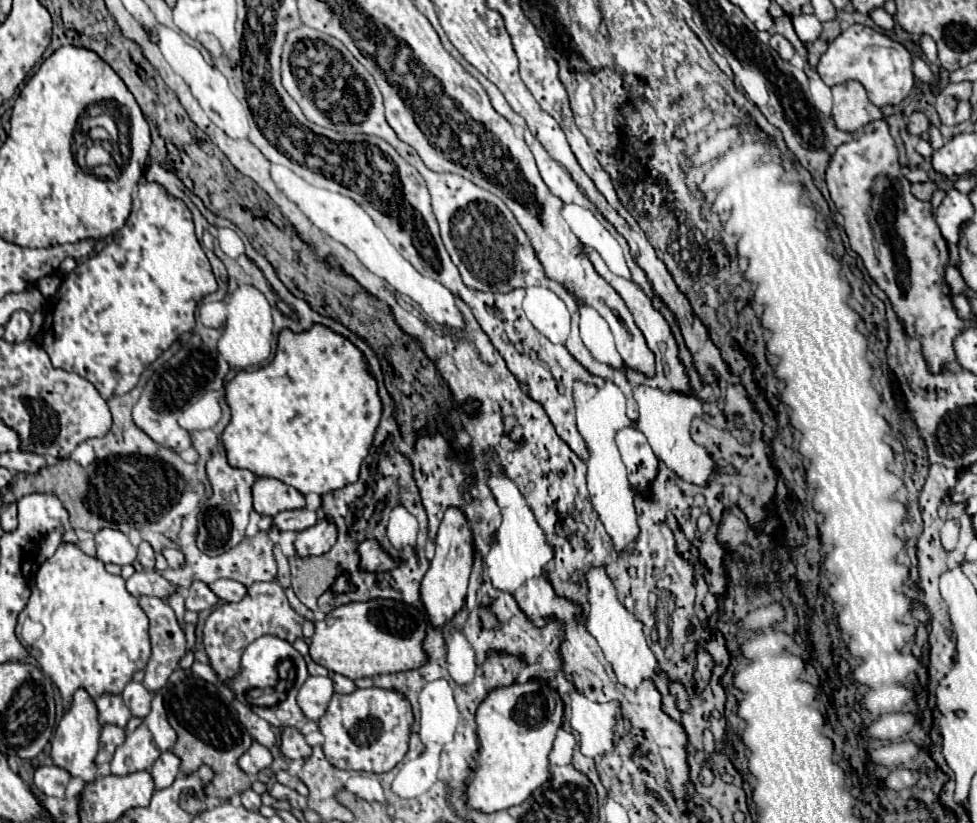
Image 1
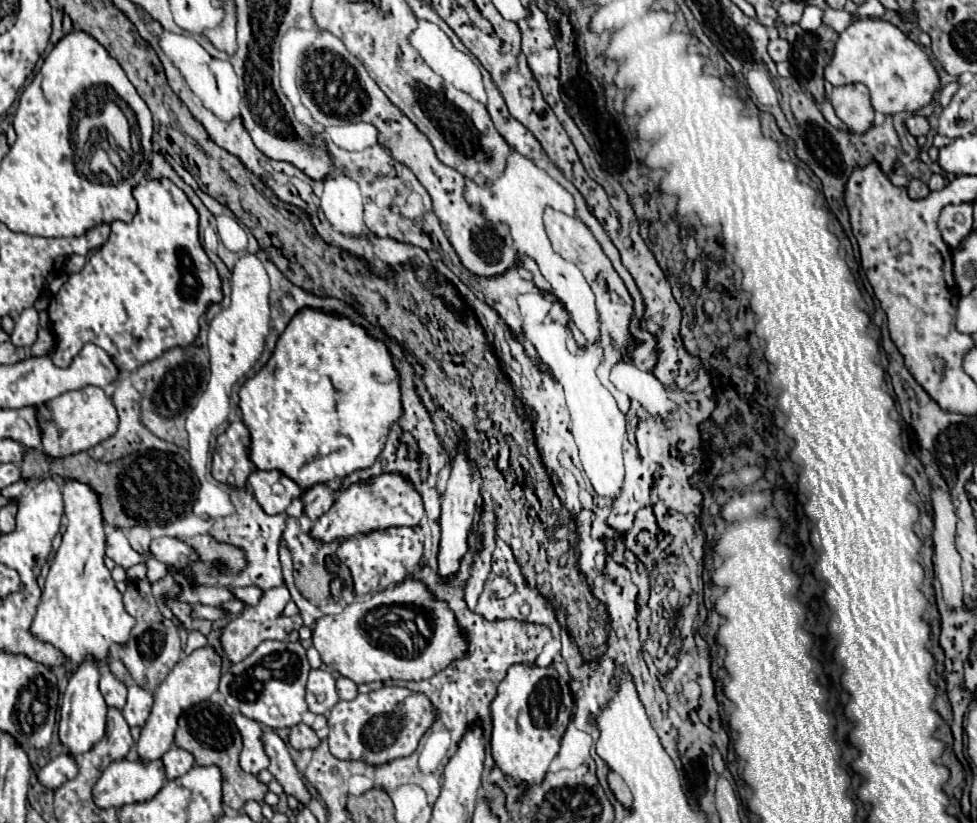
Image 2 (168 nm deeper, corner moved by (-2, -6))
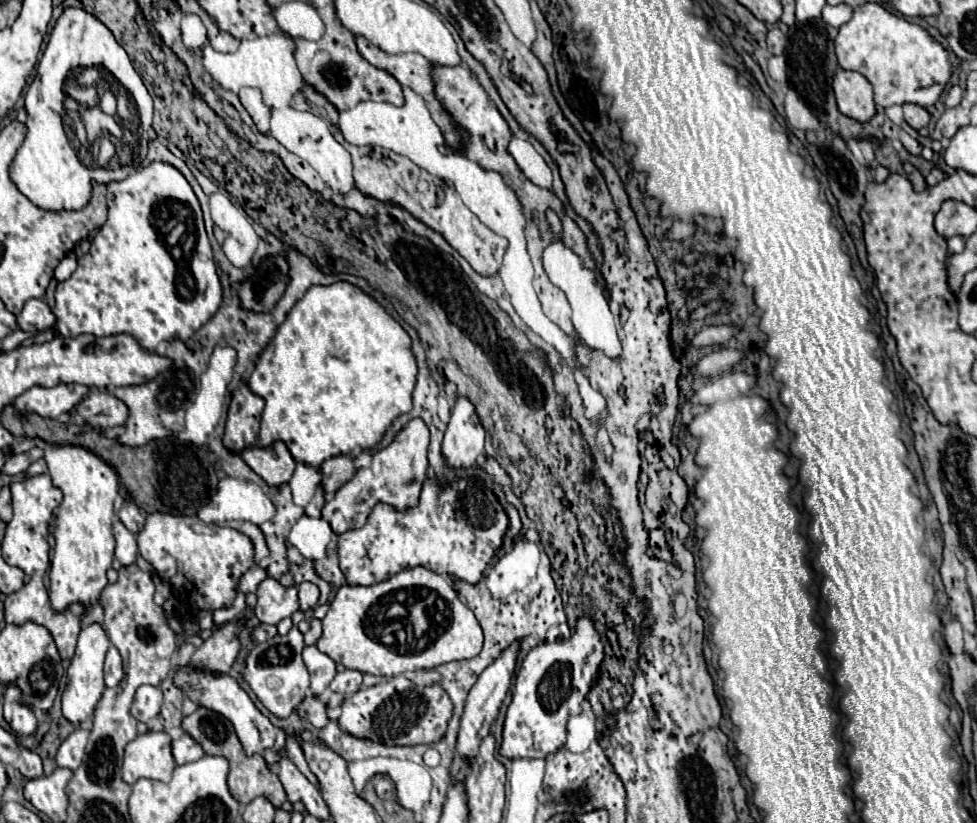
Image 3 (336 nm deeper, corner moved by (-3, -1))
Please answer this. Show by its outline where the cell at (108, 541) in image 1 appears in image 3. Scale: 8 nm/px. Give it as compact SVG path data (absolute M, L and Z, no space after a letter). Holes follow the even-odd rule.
M121 522L113 524L113 534L115 534L115 542L117 542L115 558L123 566L135 564L135 560L137 560L137 536L131 534Z

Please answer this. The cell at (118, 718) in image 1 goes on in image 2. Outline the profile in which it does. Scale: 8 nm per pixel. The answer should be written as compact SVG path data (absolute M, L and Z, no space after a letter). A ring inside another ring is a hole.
M110 671L102 673L100 691L104 695L104 701L110 707L118 707L118 709L124 707L124 703L126 703L126 683L120 681L114 673L110 673Z

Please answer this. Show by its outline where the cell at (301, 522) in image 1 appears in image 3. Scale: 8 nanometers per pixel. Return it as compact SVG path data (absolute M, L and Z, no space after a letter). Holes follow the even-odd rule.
M335 456L333 460L325 460L325 464L321 464L321 486L325 490L325 494L335 494L345 482L349 482L355 474L353 468L353 458L349 456ZM351 470L351 476L349 476Z

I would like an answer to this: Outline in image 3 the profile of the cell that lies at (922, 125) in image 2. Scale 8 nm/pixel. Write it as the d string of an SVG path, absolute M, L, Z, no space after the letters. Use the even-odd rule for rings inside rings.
M905 104L905 106L903 106L903 112L905 112L905 122L907 122L911 128L915 128L915 130L925 128L925 126L929 124L929 120L931 120L929 112L927 112L925 108L917 106L917 104Z

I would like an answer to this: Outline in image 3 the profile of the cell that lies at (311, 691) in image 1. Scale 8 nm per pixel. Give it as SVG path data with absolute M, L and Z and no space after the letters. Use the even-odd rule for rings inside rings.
M305 646L303 662L311 674L311 694L320 696L323 703L327 702L332 691L329 688L331 680L337 674L336 663L323 652L317 650L317 646Z

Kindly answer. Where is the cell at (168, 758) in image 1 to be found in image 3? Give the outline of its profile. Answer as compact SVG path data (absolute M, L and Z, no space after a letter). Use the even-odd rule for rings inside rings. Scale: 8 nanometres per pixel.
M181 736L179 740L173 740L171 742L171 748L173 748L173 758L177 764L187 764L187 762L195 762L199 760L201 756L205 756L203 748L191 738L191 736Z

